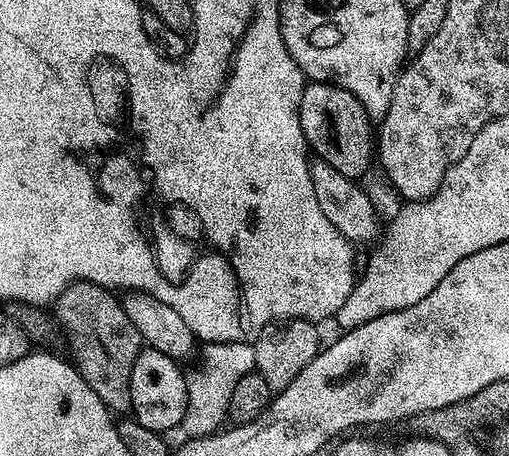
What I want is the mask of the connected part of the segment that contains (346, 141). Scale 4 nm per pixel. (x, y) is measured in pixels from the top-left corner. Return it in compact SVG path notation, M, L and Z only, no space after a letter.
M307 83L304 94L300 98L300 126L304 130L304 138L309 151L317 159L323 160L328 166L332 166L332 170L340 170L340 174L344 174L349 180L362 178L362 175L370 168L370 160L372 164L375 159L376 136L372 131L372 118L366 113L360 101L340 86L332 83Z

